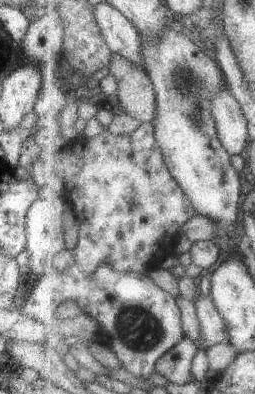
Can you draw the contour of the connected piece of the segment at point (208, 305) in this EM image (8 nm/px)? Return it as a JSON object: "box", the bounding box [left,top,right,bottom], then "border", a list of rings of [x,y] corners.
{"box":[196,296,230,351],"border":[[[202,296],[196,301],[200,331],[204,341],[204,351],[217,343],[230,341],[229,325],[226,318],[220,313],[216,301],[211,296]]]}

